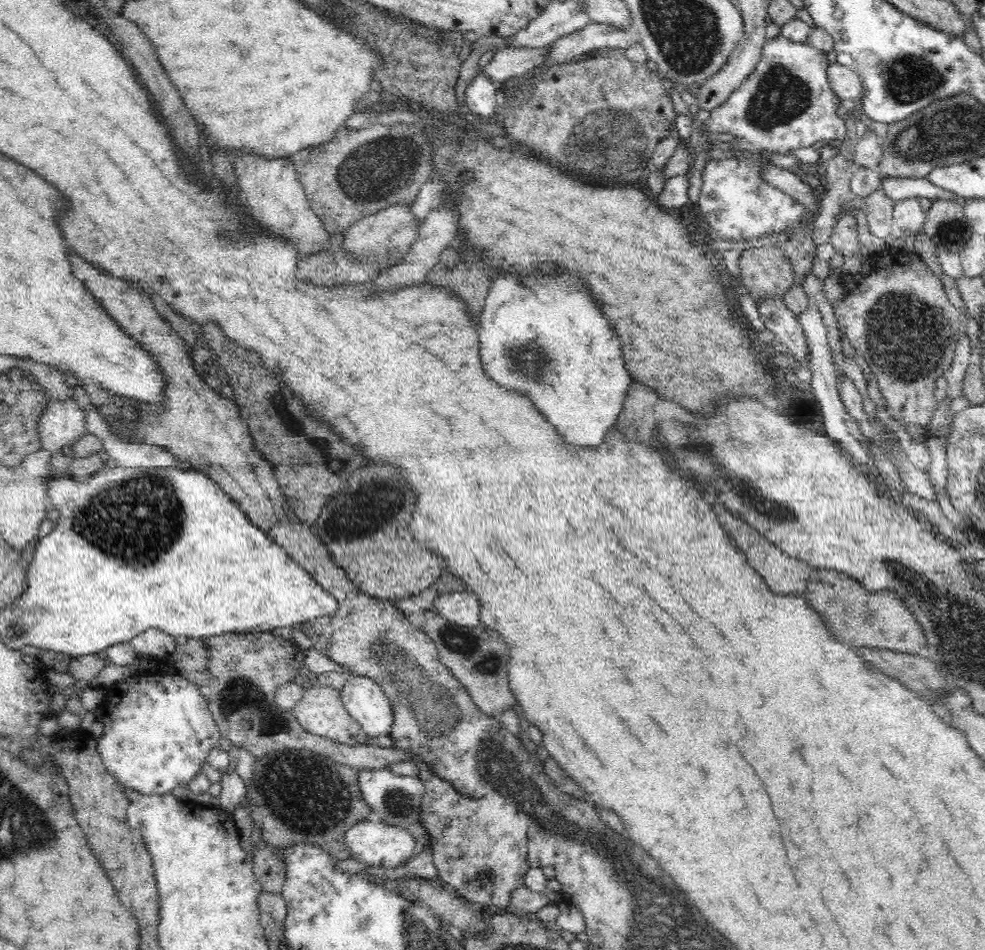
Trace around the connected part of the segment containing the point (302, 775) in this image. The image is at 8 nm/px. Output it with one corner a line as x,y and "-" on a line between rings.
282,748
266,756
256,757
253,782
247,788
245,796
252,807
254,825
260,830
261,839
268,846
290,848
296,843
310,843
322,847
334,859
343,862
351,857
344,834
357,822
366,820
372,810
360,791
357,769
322,758
319,753
318,756
314,754
306,748

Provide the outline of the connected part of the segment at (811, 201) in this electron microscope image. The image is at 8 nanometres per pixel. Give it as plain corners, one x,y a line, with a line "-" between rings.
769,164
766,168
760,170
760,177
778,190
788,193
809,211
818,212
820,204
817,204
813,188
808,183
803,182
800,176
793,174
790,170

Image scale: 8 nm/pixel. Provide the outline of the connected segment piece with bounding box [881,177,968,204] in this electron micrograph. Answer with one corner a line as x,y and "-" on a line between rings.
892,177
881,180
881,189
893,201
909,198
935,198
948,199
950,201
966,203
968,198
956,196
949,190
944,190
932,183
928,177
918,179
917,177

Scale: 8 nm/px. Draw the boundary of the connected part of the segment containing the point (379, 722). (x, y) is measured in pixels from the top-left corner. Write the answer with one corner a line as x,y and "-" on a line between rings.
351,675
341,688
341,699
345,710
369,738
391,731
394,711
383,688
375,680

